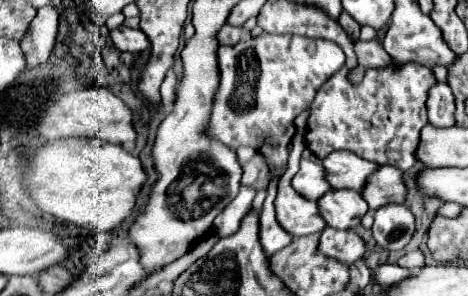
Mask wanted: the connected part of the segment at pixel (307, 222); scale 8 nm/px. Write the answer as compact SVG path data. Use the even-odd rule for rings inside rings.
M297 132L292 138L287 169L278 181L278 197L276 197L276 217L280 225L294 233L294 237L320 233L326 229L326 221L320 217L320 209L316 201L302 197L292 185L292 177L299 171L299 163L304 151L304 133Z

